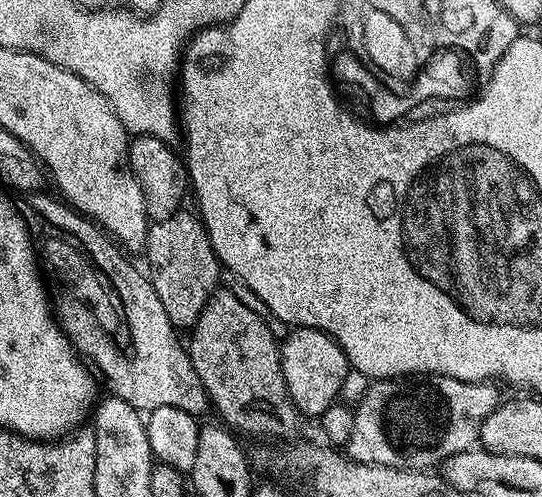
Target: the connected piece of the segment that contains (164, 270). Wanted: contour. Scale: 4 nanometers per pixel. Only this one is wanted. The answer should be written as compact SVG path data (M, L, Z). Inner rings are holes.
M182 211L171 215L171 219L152 222L143 257L149 260L147 273L155 287L155 295L159 295L159 303L163 303L163 311L167 311L167 319L171 319L178 330L188 330L217 292L217 280L223 274L223 266L211 247L211 239L200 216L196 212Z

